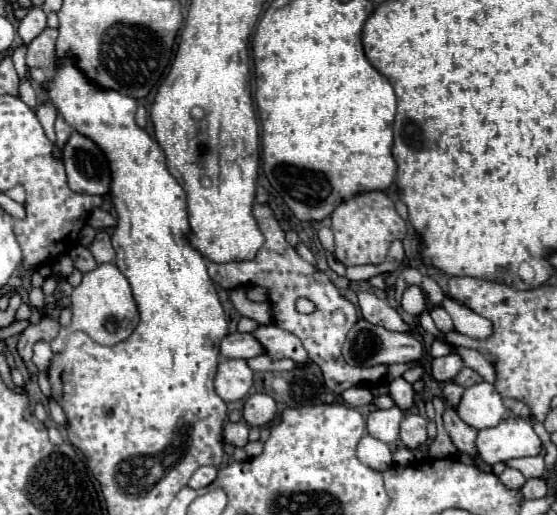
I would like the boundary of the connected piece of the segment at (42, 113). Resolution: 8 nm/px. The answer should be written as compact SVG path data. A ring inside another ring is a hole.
M41 103L37 105L37 117L47 133L47 137L51 141L55 141L55 131L53 131L53 123L55 123L55 117L57 117L57 109L51 105L51 103Z

